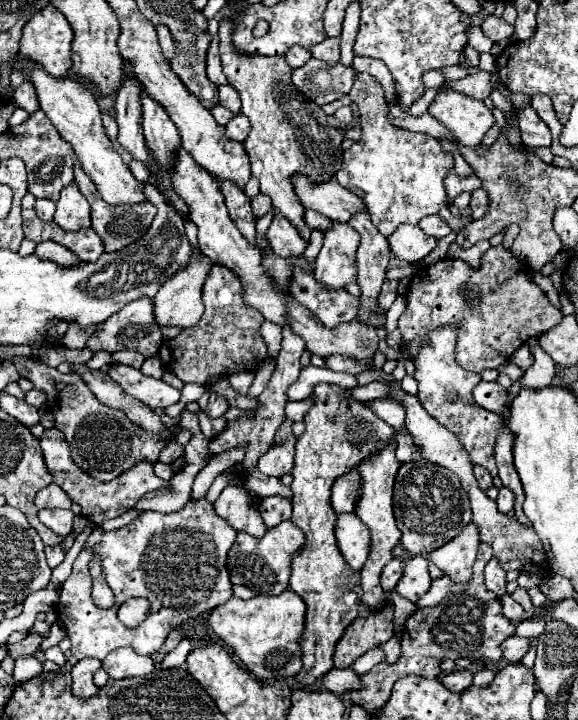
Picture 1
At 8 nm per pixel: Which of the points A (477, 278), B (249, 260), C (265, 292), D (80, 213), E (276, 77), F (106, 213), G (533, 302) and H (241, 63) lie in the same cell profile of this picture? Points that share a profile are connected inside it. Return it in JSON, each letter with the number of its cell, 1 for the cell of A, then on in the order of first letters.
{"A":1,"B":2,"C":2,"D":3,"E":4,"F":5,"G":1,"H":4}

